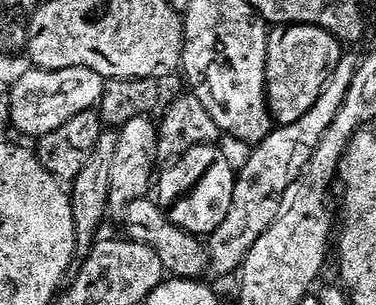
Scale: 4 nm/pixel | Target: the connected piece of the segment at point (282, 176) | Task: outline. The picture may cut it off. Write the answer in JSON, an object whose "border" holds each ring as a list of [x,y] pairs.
{"border":[[[342,54],[341,60],[335,65],[335,69],[329,74],[329,80],[323,85],[319,97],[299,117],[299,121],[282,123],[274,126],[272,131],[267,133],[257,143],[252,144],[249,156],[245,159],[242,167],[238,166],[233,181],[233,192],[231,193],[231,205],[223,221],[215,230],[207,235],[207,250],[209,253],[208,274],[229,275],[240,268],[243,257],[247,257],[247,249],[255,245],[259,233],[275,221],[275,213],[279,213],[279,201],[283,201],[283,193],[295,177],[307,165],[315,145],[319,145],[319,137],[323,137],[323,129],[331,125],[335,113],[339,113],[339,105],[343,105],[343,97],[353,80],[353,74],[357,71],[358,56]]]}

